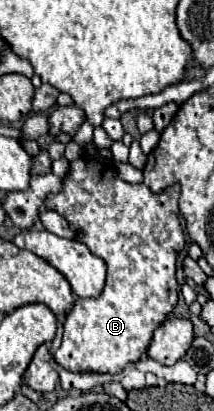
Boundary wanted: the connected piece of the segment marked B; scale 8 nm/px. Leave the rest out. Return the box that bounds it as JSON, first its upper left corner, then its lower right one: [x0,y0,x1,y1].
[45,157,185,375]

